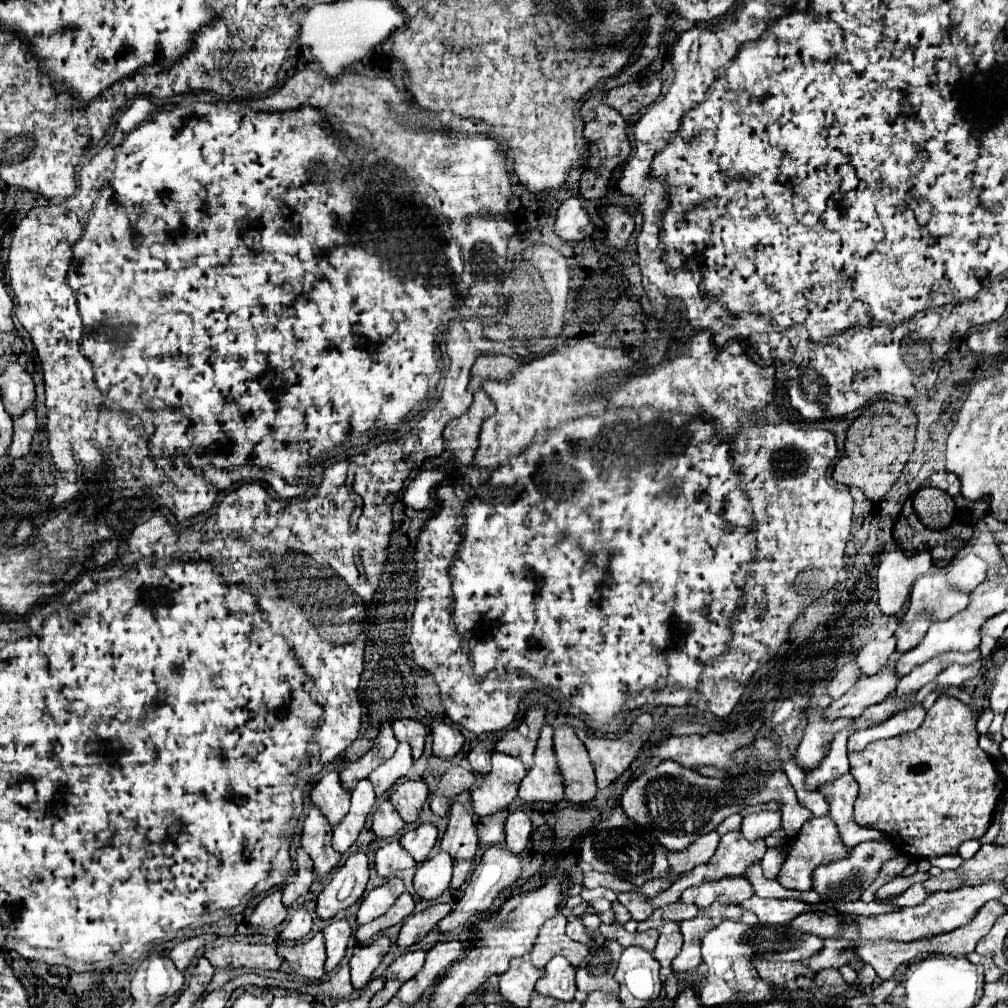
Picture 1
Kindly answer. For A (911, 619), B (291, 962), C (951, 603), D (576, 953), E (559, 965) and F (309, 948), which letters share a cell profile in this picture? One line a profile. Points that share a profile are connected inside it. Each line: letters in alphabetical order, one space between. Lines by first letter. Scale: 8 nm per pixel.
A C
B F
D
E

